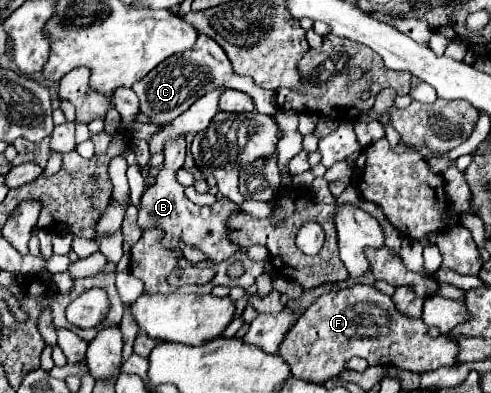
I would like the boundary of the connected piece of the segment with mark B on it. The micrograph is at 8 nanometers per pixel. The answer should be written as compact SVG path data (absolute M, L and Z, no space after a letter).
M177 139L175 143L167 143L165 161L163 161L163 167L159 169L159 173L157 173L157 181L141 197L137 225L143 231L161 229L163 231L161 245L167 247L169 251L173 251L177 257L179 255L183 257L183 251L179 249L179 243L185 241L187 245L193 245L193 247L201 249L207 255L207 259L211 259L213 263L221 263L241 249L239 245L235 245L229 239L229 229L227 229L229 217L235 215L239 211L239 207L227 197L221 197L213 205L207 205L207 207L191 203L183 193L185 187L175 177L177 171L183 167L183 163L185 163L185 139Z

